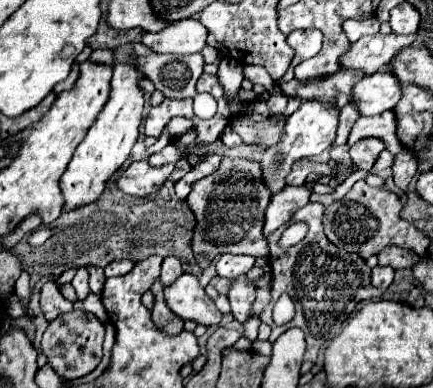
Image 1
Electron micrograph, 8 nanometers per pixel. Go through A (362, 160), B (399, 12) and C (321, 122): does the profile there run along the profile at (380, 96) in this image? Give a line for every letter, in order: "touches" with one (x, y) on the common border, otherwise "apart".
A: apart
B: apart
C: apart

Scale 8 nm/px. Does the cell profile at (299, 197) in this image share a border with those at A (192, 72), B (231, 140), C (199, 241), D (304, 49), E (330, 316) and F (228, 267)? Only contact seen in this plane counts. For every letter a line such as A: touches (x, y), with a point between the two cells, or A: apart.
A: apart
B: apart
C: touches (265, 217)
D: apart
E: touches (298, 209)
F: apart

